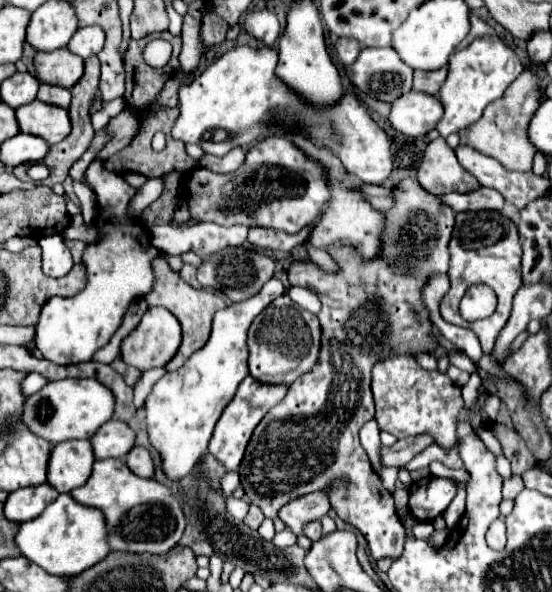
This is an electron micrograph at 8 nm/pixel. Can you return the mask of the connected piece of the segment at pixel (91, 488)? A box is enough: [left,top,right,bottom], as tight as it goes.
[72,458,186,554]

